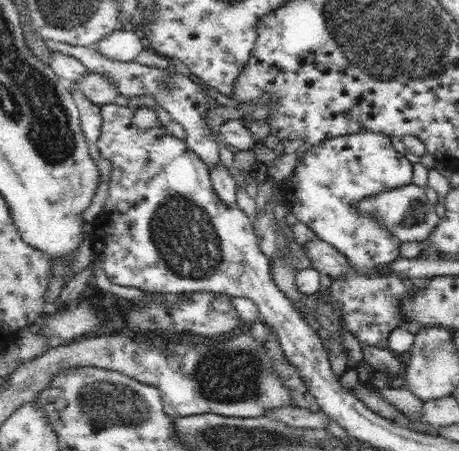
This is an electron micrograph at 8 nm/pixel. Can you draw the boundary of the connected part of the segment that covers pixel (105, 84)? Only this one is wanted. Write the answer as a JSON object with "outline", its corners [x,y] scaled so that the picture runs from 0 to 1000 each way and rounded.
{"outline":[[[187,153],[168,177],[144,180],[146,197],[155,208],[172,204],[176,213],[192,217],[203,233],[220,239],[231,231],[251,228],[255,213],[261,211],[259,191],[227,160]]]}

